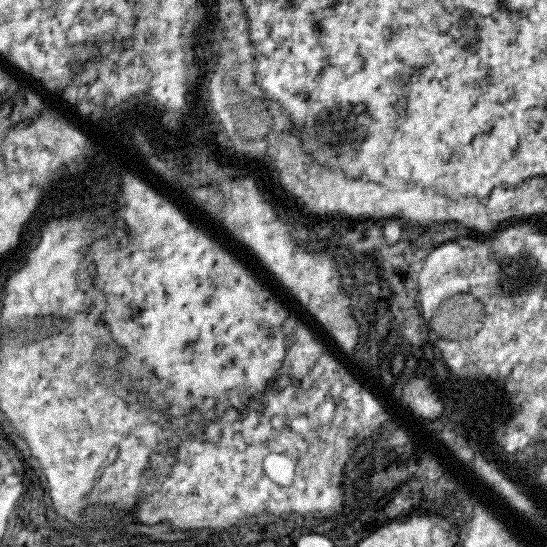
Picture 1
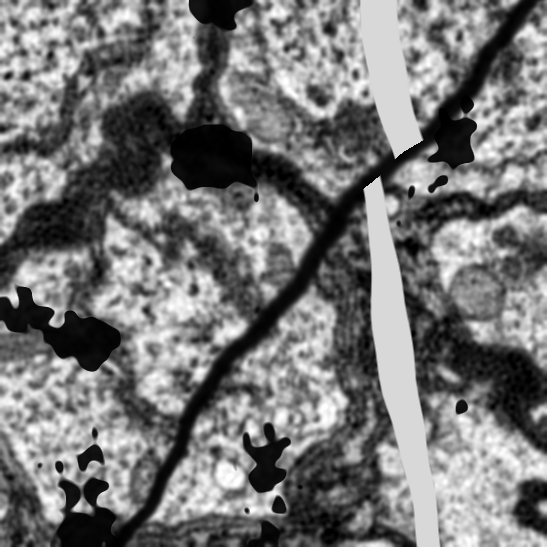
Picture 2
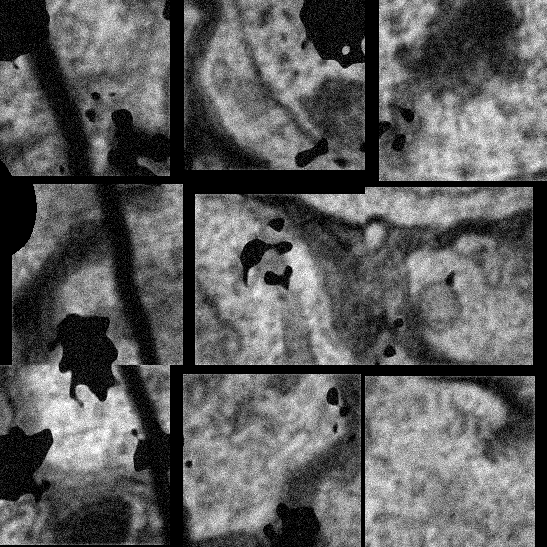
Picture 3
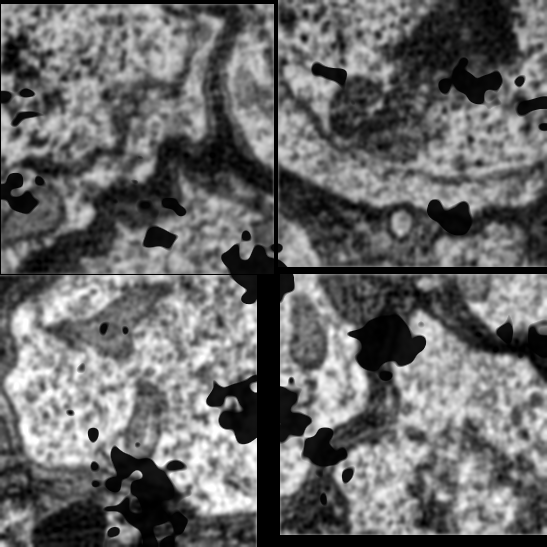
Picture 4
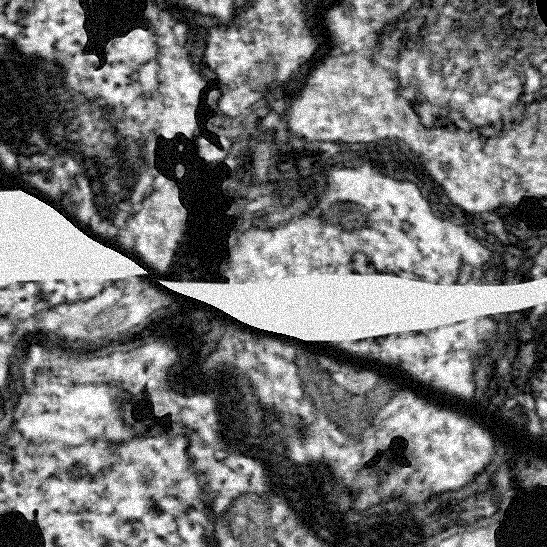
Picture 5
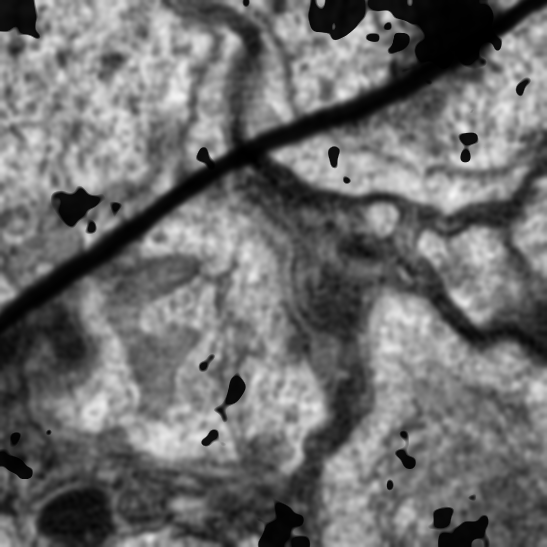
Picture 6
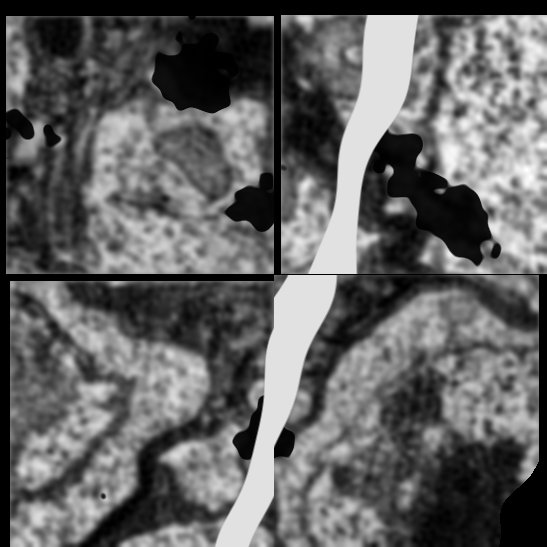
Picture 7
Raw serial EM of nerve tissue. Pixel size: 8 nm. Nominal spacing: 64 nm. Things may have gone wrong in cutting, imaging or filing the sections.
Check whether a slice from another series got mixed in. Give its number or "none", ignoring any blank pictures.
none

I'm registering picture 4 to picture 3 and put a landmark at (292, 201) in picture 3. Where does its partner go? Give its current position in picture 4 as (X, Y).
(296, 178)

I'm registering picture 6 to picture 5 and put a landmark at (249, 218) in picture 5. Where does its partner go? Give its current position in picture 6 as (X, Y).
(308, 246)

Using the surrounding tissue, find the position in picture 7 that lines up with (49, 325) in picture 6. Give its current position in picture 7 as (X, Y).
(247, 60)

